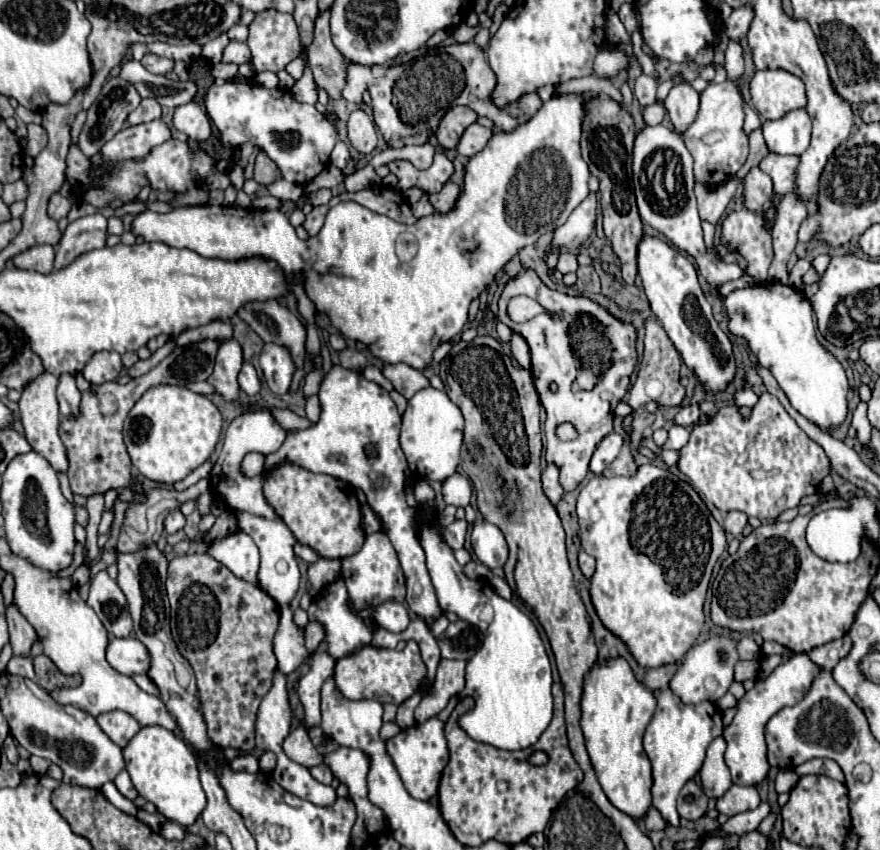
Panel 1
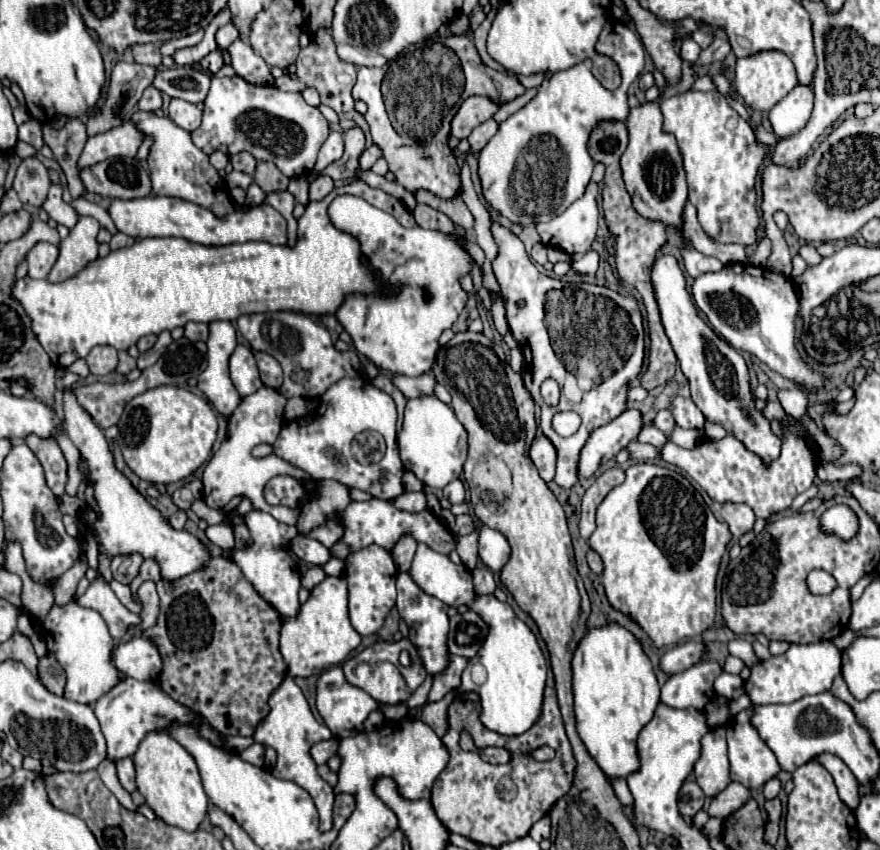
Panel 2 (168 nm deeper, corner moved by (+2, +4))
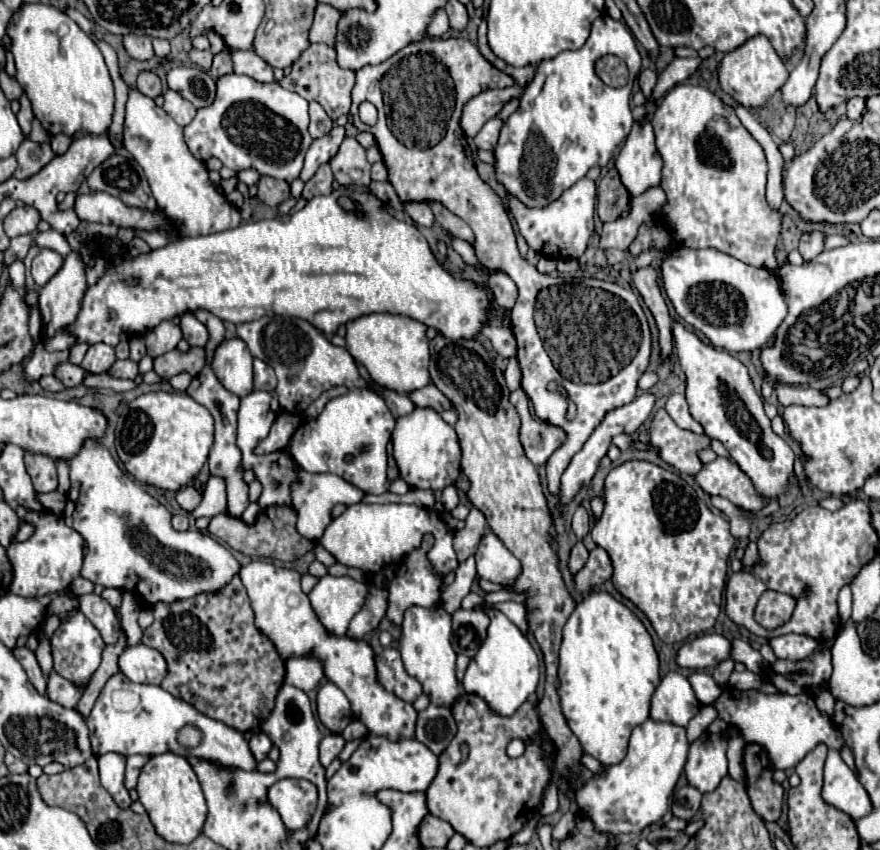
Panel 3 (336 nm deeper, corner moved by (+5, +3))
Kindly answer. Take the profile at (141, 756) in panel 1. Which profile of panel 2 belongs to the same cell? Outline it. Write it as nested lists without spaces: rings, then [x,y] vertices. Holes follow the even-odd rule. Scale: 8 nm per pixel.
[[[151,731],[139,743],[133,755],[133,763],[137,771],[137,791],[145,797],[147,805],[157,813],[157,817],[167,825],[195,831],[209,807],[209,797],[201,785],[195,759],[167,733]]]

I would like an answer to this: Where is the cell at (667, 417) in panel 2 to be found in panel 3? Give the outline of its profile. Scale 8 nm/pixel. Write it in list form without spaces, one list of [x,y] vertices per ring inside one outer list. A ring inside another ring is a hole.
[[[658,410],[650,426],[650,444],[658,450],[658,456],[664,462],[682,474],[694,476],[702,468],[698,452],[710,448],[710,438],[680,428],[666,410]]]

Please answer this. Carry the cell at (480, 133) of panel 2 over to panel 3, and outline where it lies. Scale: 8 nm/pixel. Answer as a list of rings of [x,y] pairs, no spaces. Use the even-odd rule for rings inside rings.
[[[492,118],[488,120],[482,130],[476,134],[474,142],[480,150],[494,150],[496,144],[498,144],[498,136],[500,136],[500,128],[502,128],[502,120],[500,118]]]

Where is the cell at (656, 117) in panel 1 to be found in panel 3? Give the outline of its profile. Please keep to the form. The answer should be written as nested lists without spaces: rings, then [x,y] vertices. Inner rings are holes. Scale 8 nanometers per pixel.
[[[678,84],[666,92],[652,118],[652,128],[656,136],[656,152],[662,158],[662,190],[666,192],[666,204],[658,212],[658,224],[670,232],[670,236],[688,248],[714,246],[738,260],[762,266],[768,270],[778,270],[774,256],[782,216],[766,202],[766,156],[756,138],[742,126],[734,108],[724,104],[704,86]],[[710,176],[720,176],[718,190],[710,194]]]

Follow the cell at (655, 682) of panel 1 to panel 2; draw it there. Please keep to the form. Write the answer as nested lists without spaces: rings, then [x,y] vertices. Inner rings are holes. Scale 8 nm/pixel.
[[[687,641],[687,643],[675,645],[673,649],[669,649],[669,651],[661,657],[659,667],[661,667],[661,671],[667,673],[667,675],[685,671],[685,669],[689,669],[693,663],[697,663],[697,661],[701,659],[703,651],[705,651],[703,643],[695,643],[695,641]]]

